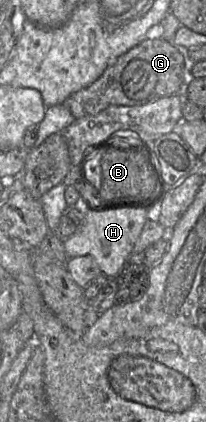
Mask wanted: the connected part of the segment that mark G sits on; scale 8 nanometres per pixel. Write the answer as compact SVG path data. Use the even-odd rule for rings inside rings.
M146 39L112 62L94 83L71 94L62 104L78 119L96 115L111 105L144 106L182 94L188 80L187 50L163 39Z

